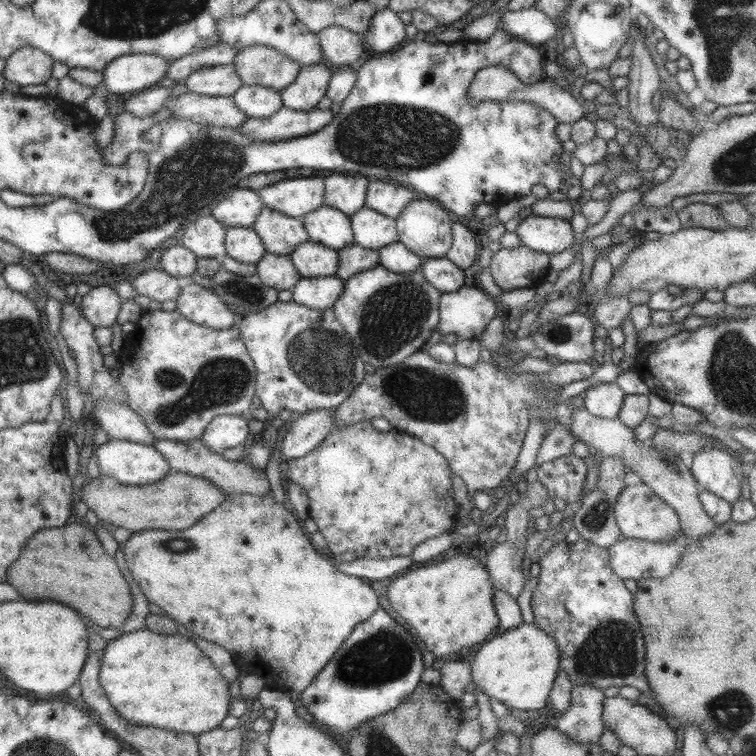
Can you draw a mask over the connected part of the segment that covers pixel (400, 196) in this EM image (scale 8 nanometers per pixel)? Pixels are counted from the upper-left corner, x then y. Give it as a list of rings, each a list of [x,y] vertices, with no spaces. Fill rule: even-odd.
[[[369,182],[365,195],[365,207],[383,214],[389,218],[397,218],[397,215],[405,208],[405,205],[415,199],[415,194],[403,186],[395,186],[389,182]]]

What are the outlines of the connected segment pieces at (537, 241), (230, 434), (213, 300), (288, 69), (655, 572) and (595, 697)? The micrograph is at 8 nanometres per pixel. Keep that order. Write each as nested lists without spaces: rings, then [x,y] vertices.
[[[533,214],[521,219],[515,232],[521,245],[545,254],[571,248],[576,238],[568,220]]]
[[[239,414],[217,415],[207,423],[199,440],[210,451],[220,454],[226,448],[245,444],[247,431],[247,421]]]
[[[184,280],[175,298],[175,311],[195,324],[223,330],[233,324],[234,314],[211,289]]]
[[[258,45],[237,51],[232,64],[242,85],[263,86],[279,92],[291,85],[300,70],[291,59]]]
[[[683,534],[663,544],[625,538],[607,548],[610,568],[621,580],[665,578],[675,569],[686,543]]]
[[[572,684],[569,706],[558,717],[554,728],[580,743],[597,742],[604,729],[601,720],[604,698],[600,688]]]

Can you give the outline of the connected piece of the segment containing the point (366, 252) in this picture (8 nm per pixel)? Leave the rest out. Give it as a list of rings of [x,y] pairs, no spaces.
[[[355,243],[337,250],[338,267],[334,274],[346,281],[350,276],[378,265],[378,250],[371,250]]]

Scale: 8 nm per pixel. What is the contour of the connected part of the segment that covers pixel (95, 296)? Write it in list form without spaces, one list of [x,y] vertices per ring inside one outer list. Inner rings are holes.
[[[101,285],[90,287],[82,296],[80,309],[83,318],[94,328],[111,327],[122,303],[115,289]]]

